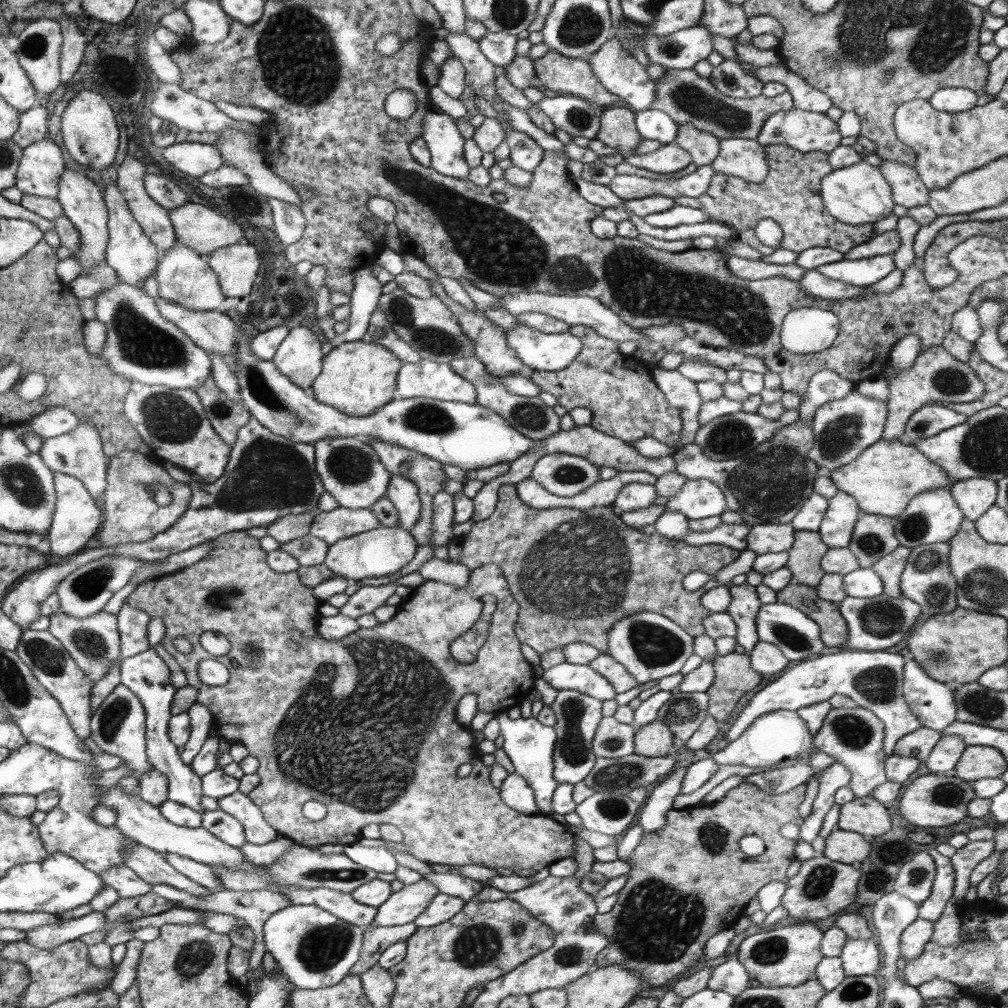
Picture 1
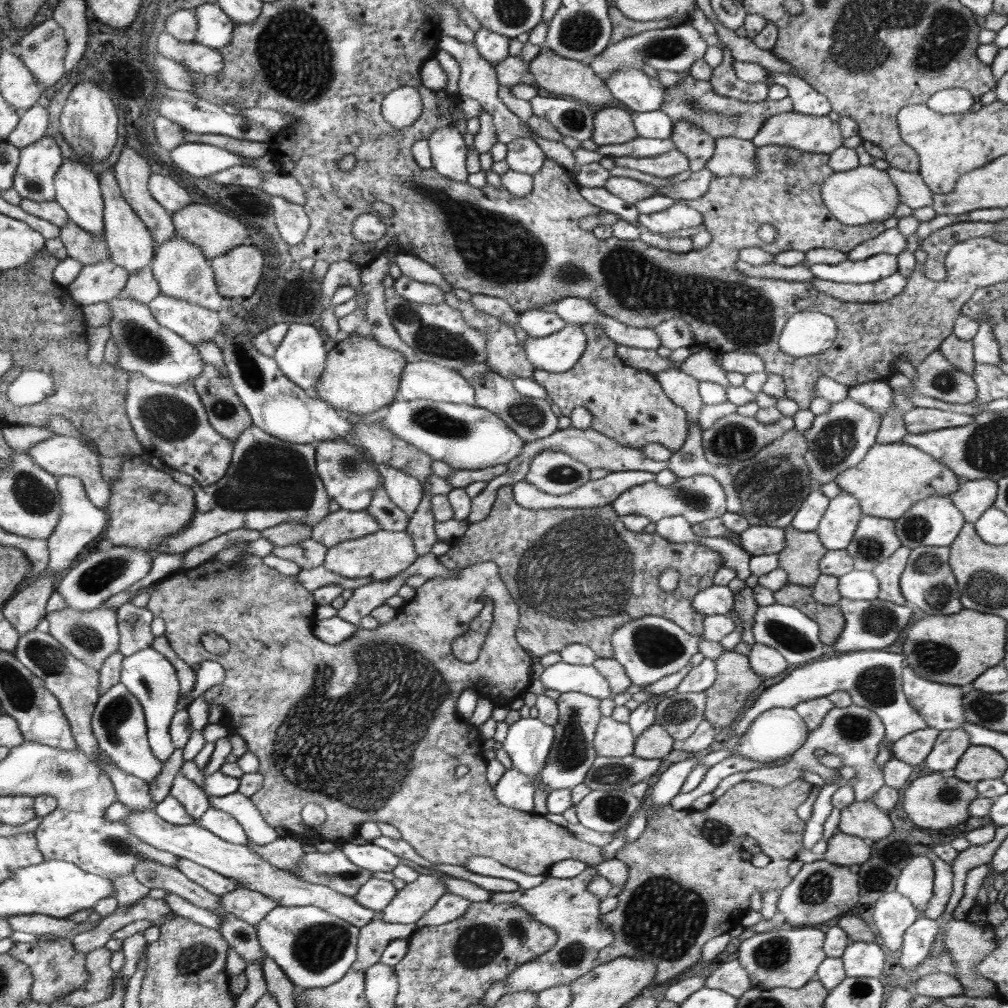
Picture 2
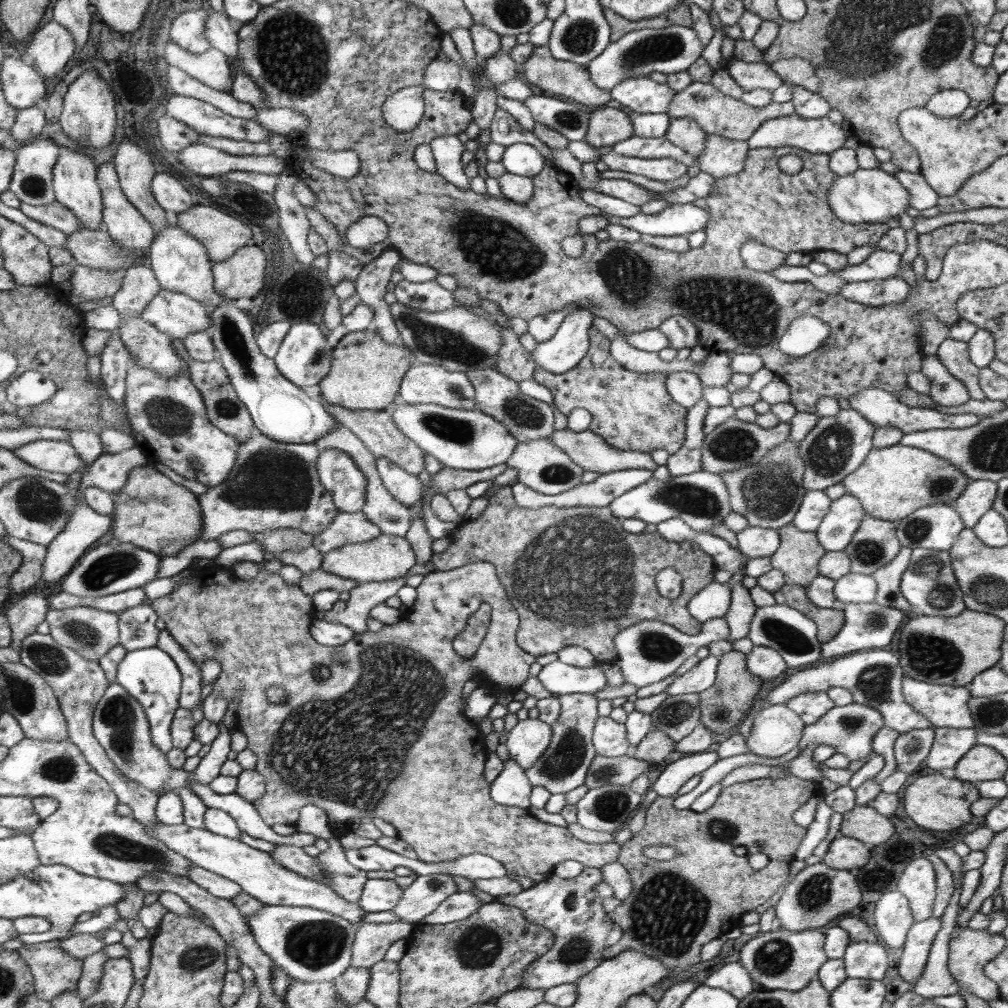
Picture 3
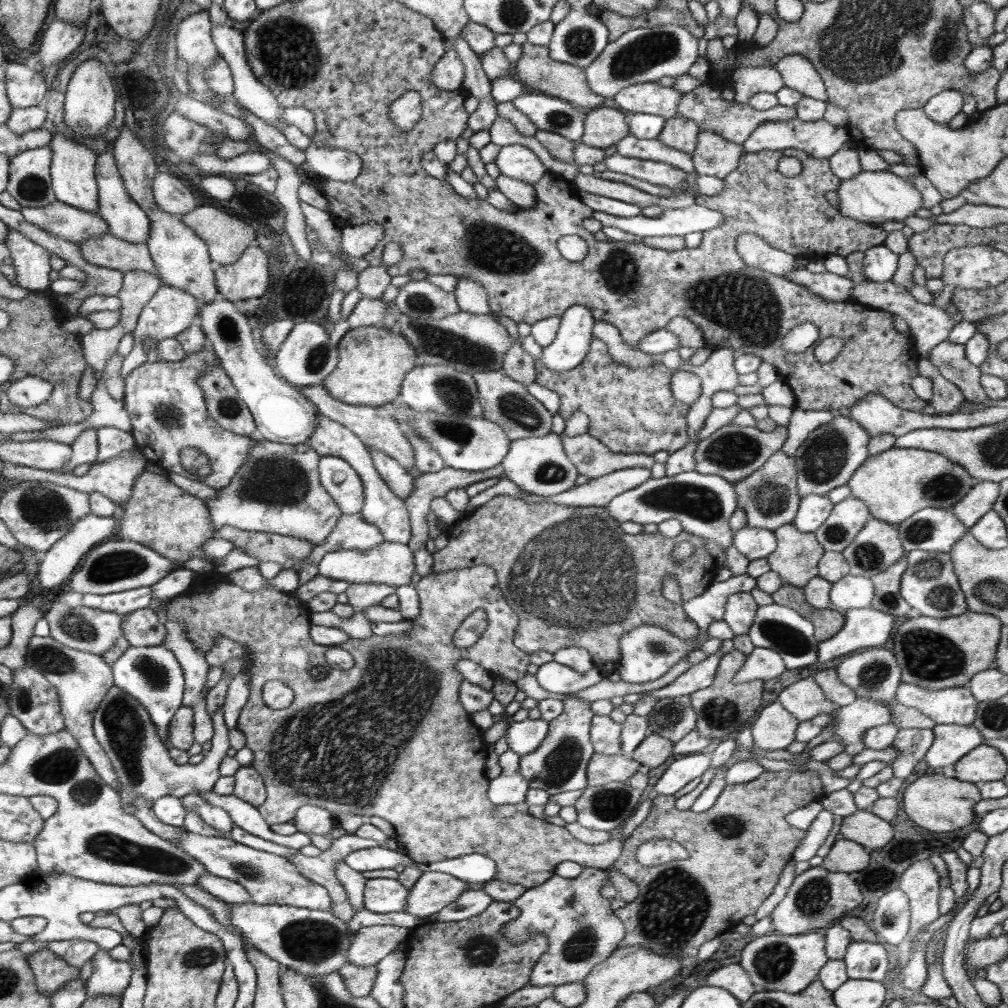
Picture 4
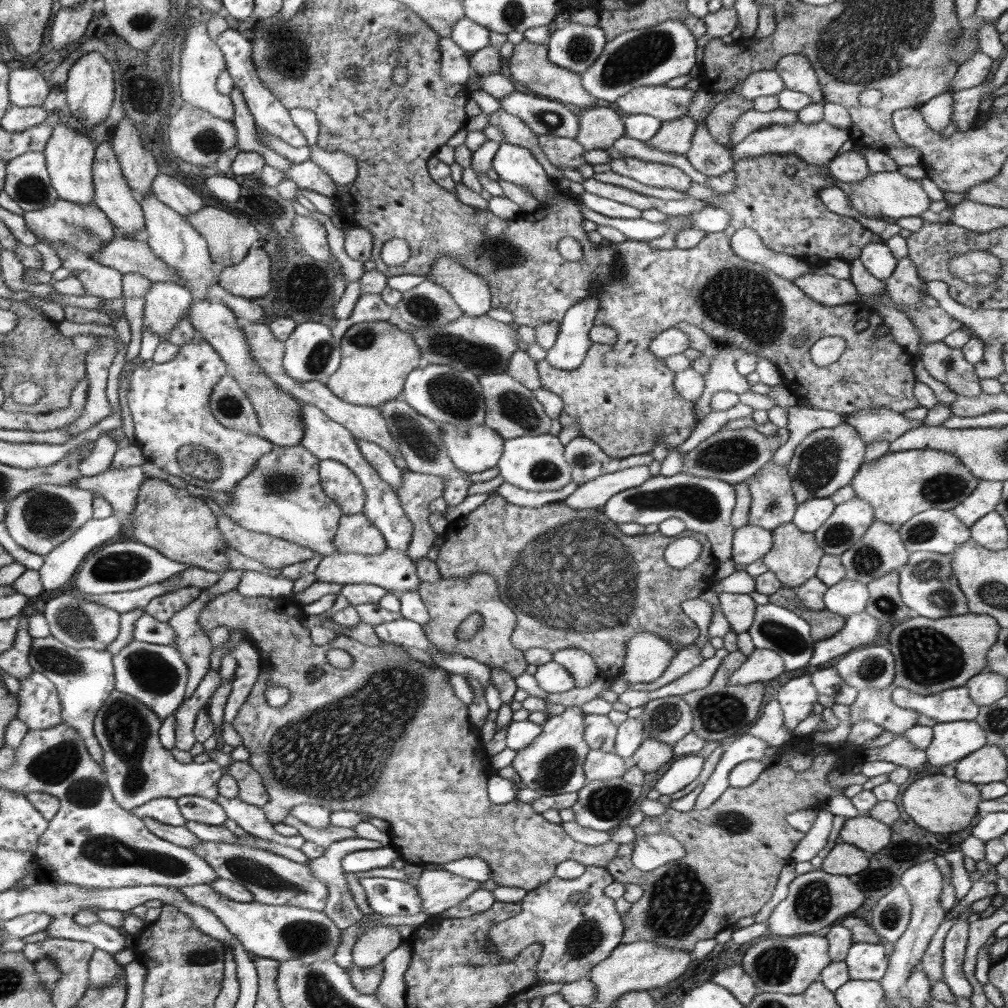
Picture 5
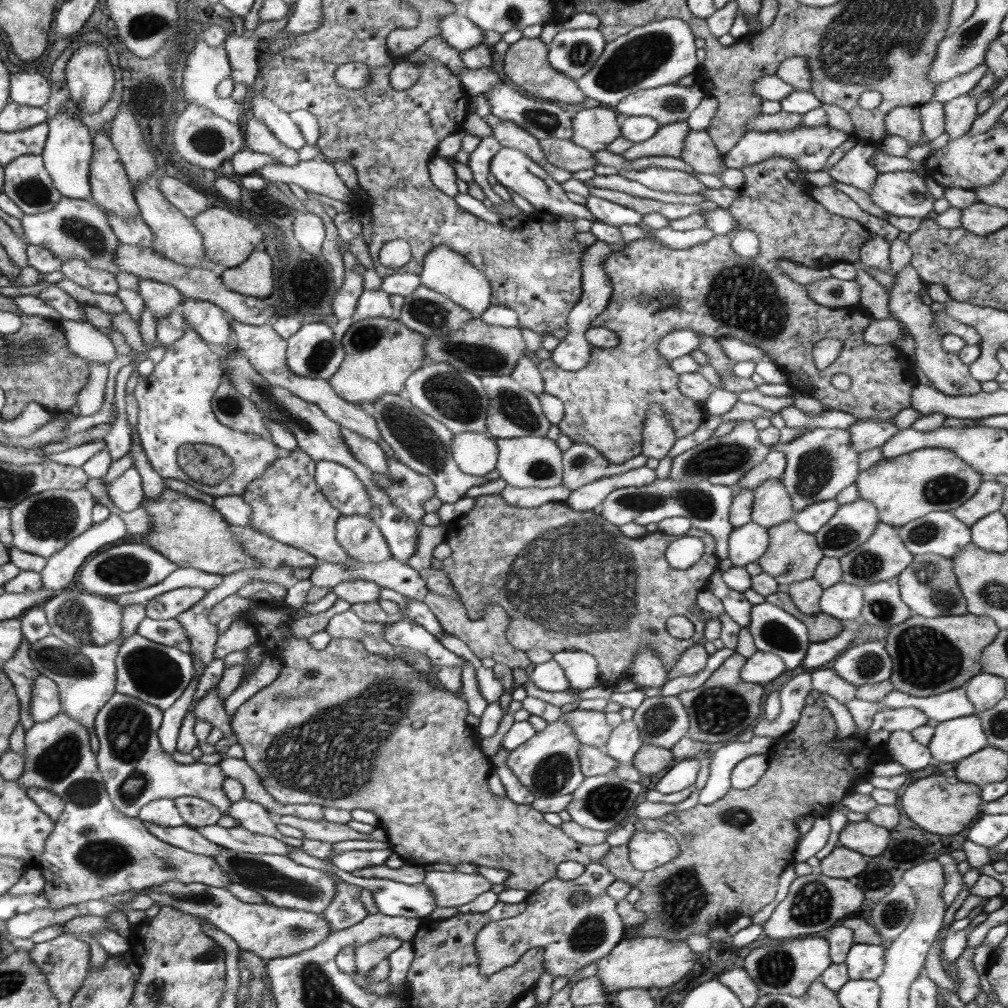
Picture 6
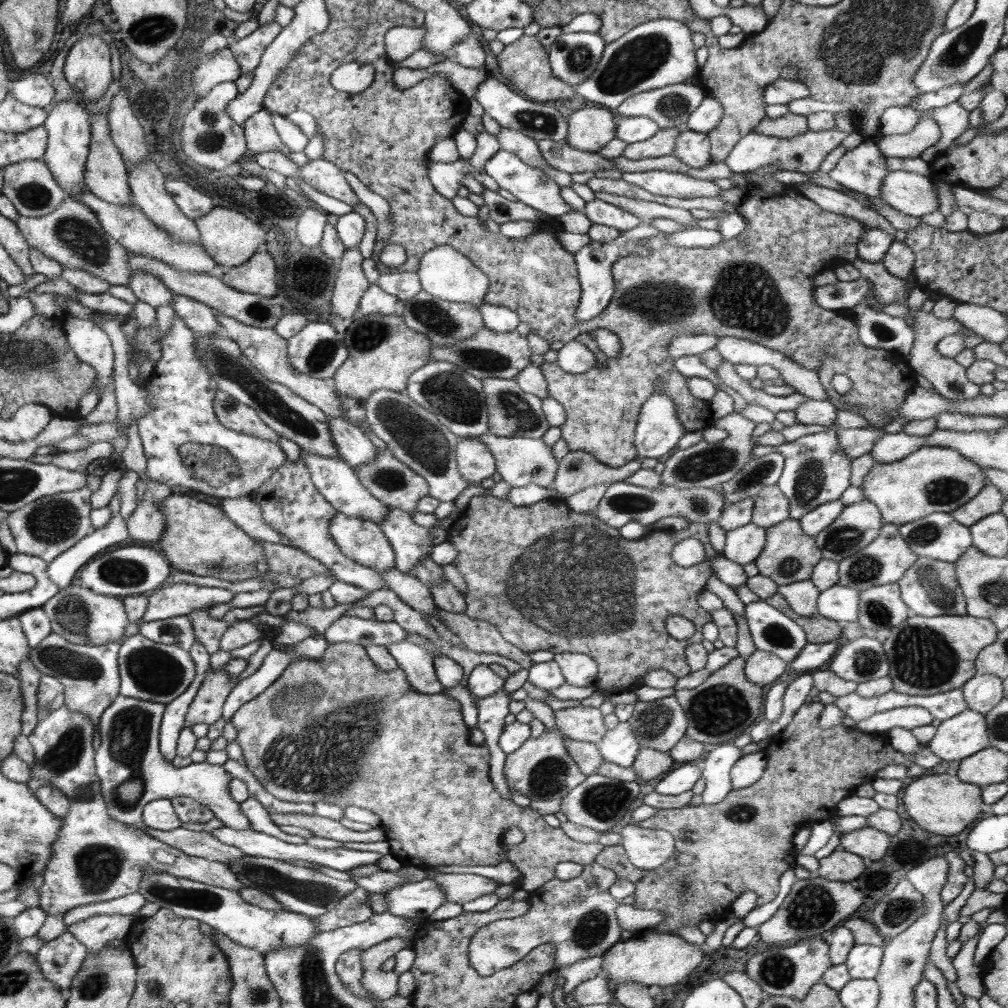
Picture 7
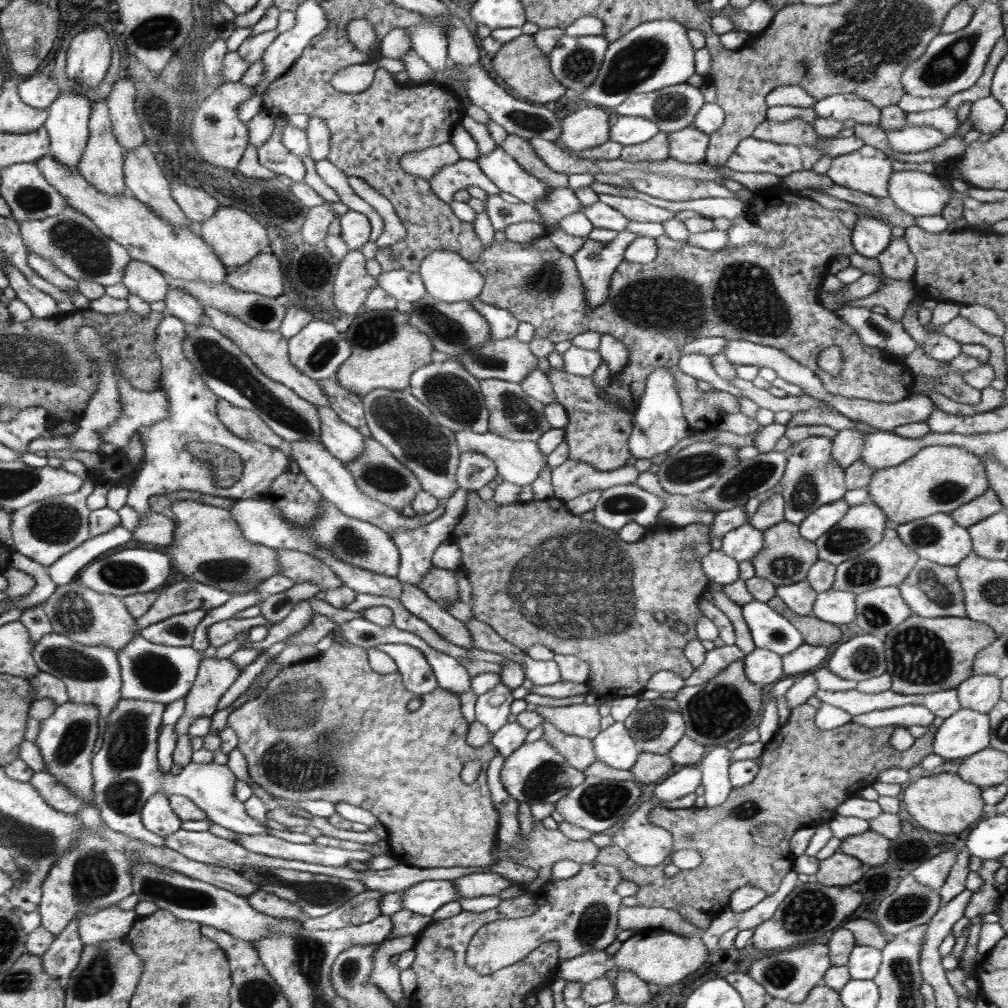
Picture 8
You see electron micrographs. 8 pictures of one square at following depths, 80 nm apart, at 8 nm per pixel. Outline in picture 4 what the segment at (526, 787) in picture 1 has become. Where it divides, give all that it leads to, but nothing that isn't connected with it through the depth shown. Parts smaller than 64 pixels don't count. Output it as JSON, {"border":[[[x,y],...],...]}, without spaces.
{"border":[[[510,749],[498,755],[498,764],[502,770],[500,776],[489,780],[487,790],[487,797],[492,804],[511,805],[525,801],[529,786],[518,772],[520,757]]]}

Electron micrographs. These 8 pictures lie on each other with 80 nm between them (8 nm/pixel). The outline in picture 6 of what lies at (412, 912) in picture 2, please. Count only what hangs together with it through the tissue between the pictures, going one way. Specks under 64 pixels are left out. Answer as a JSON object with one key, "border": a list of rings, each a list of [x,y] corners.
{"border":[[[426,871],[423,881],[434,896],[436,908],[456,908],[490,891],[492,883],[484,876],[452,871]]]}

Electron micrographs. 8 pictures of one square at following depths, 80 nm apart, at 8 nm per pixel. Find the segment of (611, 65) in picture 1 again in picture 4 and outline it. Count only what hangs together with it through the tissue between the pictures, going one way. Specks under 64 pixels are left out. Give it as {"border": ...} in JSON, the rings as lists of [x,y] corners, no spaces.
{"border":[[[639,82],[616,92],[614,100],[618,108],[628,112],[656,114],[669,119],[678,115],[677,106],[682,95],[674,87]]]}

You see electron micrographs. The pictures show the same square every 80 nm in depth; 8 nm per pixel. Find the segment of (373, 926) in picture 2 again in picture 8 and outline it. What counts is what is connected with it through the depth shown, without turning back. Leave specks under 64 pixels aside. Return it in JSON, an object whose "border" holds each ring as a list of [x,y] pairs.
{"border":[[[415,935],[388,938],[378,945],[378,949],[372,955],[373,967],[370,980],[378,988],[381,988],[393,1003],[400,1002],[405,997],[402,992],[402,985],[400,985],[401,970],[390,963],[391,958],[408,950],[413,950],[416,940]]]}

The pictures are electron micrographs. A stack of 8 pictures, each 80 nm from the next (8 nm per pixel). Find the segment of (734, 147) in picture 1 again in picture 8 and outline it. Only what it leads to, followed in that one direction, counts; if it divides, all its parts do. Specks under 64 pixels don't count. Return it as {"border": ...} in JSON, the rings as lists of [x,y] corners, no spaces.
{"border":[[[686,127],[673,133],[667,133],[669,157],[683,163],[696,164],[705,161],[709,145],[709,134],[700,132],[696,127]]]}

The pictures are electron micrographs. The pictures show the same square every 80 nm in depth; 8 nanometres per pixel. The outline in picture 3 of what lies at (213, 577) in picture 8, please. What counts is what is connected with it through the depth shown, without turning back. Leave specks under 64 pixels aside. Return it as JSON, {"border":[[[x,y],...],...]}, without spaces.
{"border":[[[151,464],[132,468],[124,488],[114,494],[114,497],[115,512],[112,514],[111,528],[115,543],[132,544],[159,556],[174,555],[198,541],[202,533],[202,511],[198,497],[186,487],[172,482],[170,478],[155,470]]]}

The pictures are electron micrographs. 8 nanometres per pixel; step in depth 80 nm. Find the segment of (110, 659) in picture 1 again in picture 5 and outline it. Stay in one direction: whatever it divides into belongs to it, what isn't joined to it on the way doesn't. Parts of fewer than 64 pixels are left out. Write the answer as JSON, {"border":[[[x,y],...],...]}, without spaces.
{"border":[[[74,592],[48,600],[43,615],[48,621],[51,635],[62,644],[78,650],[104,650],[114,642],[119,633],[120,613],[117,610],[86,599],[78,599]]]}

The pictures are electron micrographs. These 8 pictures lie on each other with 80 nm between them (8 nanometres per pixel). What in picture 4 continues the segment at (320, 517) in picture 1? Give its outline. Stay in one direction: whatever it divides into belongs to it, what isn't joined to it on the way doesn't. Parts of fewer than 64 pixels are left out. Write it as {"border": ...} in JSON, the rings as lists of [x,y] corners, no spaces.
{"border":[[[360,512],[356,514],[341,513],[334,530],[322,545],[314,545],[309,560],[320,562],[320,559],[330,552],[342,550],[366,551],[376,549],[384,542],[380,530],[373,524],[366,522]]]}

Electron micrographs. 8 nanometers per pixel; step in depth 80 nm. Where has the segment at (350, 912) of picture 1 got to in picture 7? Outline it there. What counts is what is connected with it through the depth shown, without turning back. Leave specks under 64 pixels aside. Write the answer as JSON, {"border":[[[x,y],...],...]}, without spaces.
{"border":[[[245,855],[226,864],[236,875],[238,882],[242,882],[242,886],[260,890],[282,904],[283,909],[310,918],[324,915],[328,910],[336,908],[340,899],[358,886],[356,882],[337,880],[314,868],[294,866],[290,861],[277,858]]]}

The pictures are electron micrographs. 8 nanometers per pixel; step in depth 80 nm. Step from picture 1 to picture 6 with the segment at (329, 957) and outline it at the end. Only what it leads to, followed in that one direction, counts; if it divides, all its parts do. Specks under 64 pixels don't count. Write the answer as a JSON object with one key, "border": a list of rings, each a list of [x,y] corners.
{"border":[[[164,882],[146,888],[146,895],[154,900],[155,905],[170,906],[180,913],[210,919],[217,929],[228,934],[236,941],[240,950],[252,952],[268,962],[276,958],[296,956],[312,950],[322,944],[332,932],[330,923],[320,915],[304,910],[292,910],[267,904],[246,903],[224,888],[207,884],[182,882]]]}

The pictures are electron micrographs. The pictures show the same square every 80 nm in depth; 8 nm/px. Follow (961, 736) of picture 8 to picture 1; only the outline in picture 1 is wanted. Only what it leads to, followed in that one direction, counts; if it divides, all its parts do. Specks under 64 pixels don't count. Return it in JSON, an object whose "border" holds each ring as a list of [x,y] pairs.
{"border":[[[941,735],[940,740],[924,760],[926,766],[937,775],[942,775],[947,770],[954,770],[966,745],[958,735]]]}

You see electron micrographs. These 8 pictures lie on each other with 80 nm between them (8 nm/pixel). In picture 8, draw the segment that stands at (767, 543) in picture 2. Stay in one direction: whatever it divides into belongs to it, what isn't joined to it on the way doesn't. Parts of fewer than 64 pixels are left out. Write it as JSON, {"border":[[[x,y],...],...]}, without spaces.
{"border":[[[749,522],[738,526],[722,538],[721,552],[739,563],[750,561],[764,546],[764,531],[756,530]]]}

